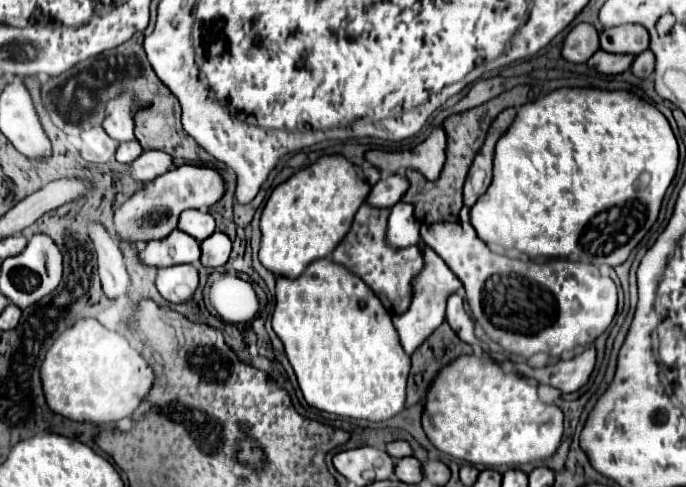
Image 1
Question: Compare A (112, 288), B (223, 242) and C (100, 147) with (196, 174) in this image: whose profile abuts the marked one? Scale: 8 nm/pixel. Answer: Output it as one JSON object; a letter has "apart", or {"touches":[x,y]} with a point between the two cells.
{"A":{"touches":[115,236]},"B":"apart","C":"apart"}

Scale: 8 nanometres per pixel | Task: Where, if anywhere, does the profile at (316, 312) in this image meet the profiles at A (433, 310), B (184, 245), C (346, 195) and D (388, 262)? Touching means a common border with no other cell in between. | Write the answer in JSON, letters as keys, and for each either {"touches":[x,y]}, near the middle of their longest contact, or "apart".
{"A":{"touches":[398,337]},"B":"apart","C":{"touches":[304,271]},"D":{"touches":[364,282]}}

